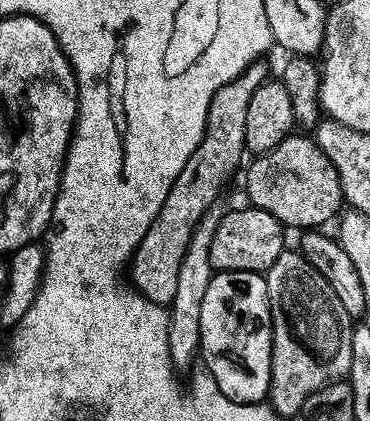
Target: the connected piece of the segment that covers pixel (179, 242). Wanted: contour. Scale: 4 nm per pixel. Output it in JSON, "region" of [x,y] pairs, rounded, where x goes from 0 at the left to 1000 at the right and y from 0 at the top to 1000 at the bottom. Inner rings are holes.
{"region":[[[714,143],[689,147],[643,190],[605,204],[589,228],[578,228],[578,247],[568,247],[562,268],[562,302],[535,361],[524,361],[514,390],[492,399],[492,418],[481,418],[459,466],[449,466],[438,504],[427,504],[405,551],[395,551],[384,580],[368,589],[368,610],[351,625],[351,670],[386,708],[405,710],[416,722],[454,732],[470,703],[481,703],[481,656],[489,653],[495,620],[503,618],[530,544],[559,506],[595,480],[605,439],[624,428],[649,382],[665,375],[668,268],[686,223],[727,192],[719,150]]]}

